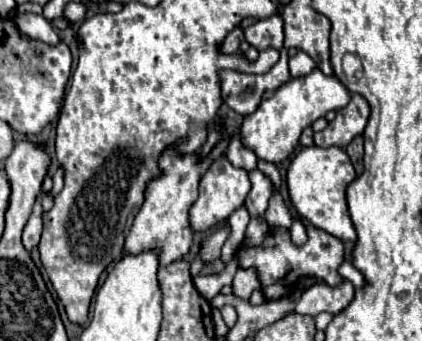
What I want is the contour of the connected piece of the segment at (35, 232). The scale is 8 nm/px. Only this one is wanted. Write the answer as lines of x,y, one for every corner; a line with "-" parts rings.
37,203
37,205
33,207
33,213
31,213
31,217
29,217
25,229
23,229
23,247
25,247
27,251
31,251
31,249
35,249
35,247
39,245
39,239
41,239
41,227
43,227
41,213
43,213
41,203

